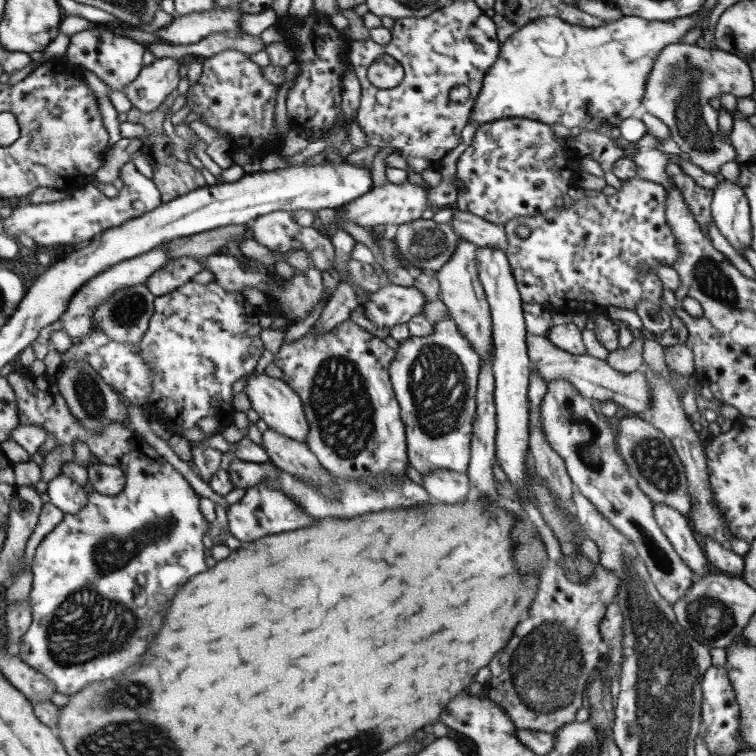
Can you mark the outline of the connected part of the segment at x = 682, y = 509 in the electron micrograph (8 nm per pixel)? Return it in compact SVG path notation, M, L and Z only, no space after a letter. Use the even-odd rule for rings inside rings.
M624 417L620 421L616 444L629 472L650 501L653 503L664 502L674 507L682 515L690 514L691 497L684 465L676 455L670 439L666 438L661 430L658 430L647 418Z

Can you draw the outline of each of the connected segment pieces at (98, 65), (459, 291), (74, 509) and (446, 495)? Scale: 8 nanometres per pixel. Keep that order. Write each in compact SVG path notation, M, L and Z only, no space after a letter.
M105 26L88 28L72 36L68 46L67 59L74 64L84 66L108 84L110 90L118 90L124 93L124 88L136 80L136 76L144 67L142 63L145 52L144 46L134 43L131 39L120 37L112 33L110 28Z
M459 237L458 246L456 246L450 260L443 264L435 275L439 280L439 295L442 302L444 302L450 317L456 321L460 333L470 341L472 349L478 353L480 366L482 366L484 359L490 357L490 351L492 351L492 357L494 357L495 349L492 338L491 312L480 277L478 277L478 265L476 265L479 248L472 241Z
M63 474L48 483L47 493L50 503L65 514L80 513L89 501L85 488Z
M436 469L422 476L423 488L434 500L456 504L466 499L469 491L469 477L466 473L448 469Z

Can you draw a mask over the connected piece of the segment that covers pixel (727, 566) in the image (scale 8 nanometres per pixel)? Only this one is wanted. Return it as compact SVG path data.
M712 538L702 540L702 547L712 571L738 575L743 572L744 560L742 555L734 553L730 548Z

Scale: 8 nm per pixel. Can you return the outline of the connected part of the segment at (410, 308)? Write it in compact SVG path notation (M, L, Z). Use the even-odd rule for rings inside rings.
M390 283L382 285L377 292L370 292L368 302L361 304L365 317L374 322L378 328L386 327L390 330L397 324L404 324L410 321L413 317L424 312L426 306L426 295L416 287L403 287Z

